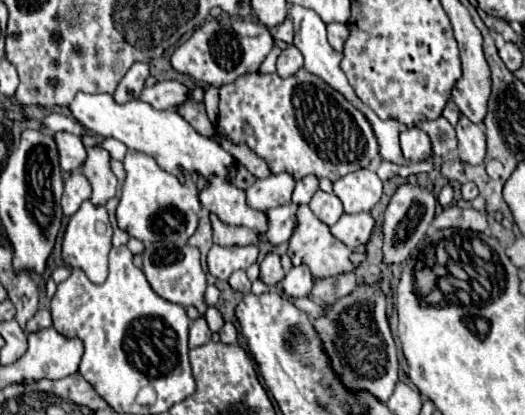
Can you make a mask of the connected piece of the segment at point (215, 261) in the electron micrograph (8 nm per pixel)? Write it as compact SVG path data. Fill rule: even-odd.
M214 244L208 252L208 272L218 280L228 280L234 270L248 268L258 258L258 246L218 246Z

